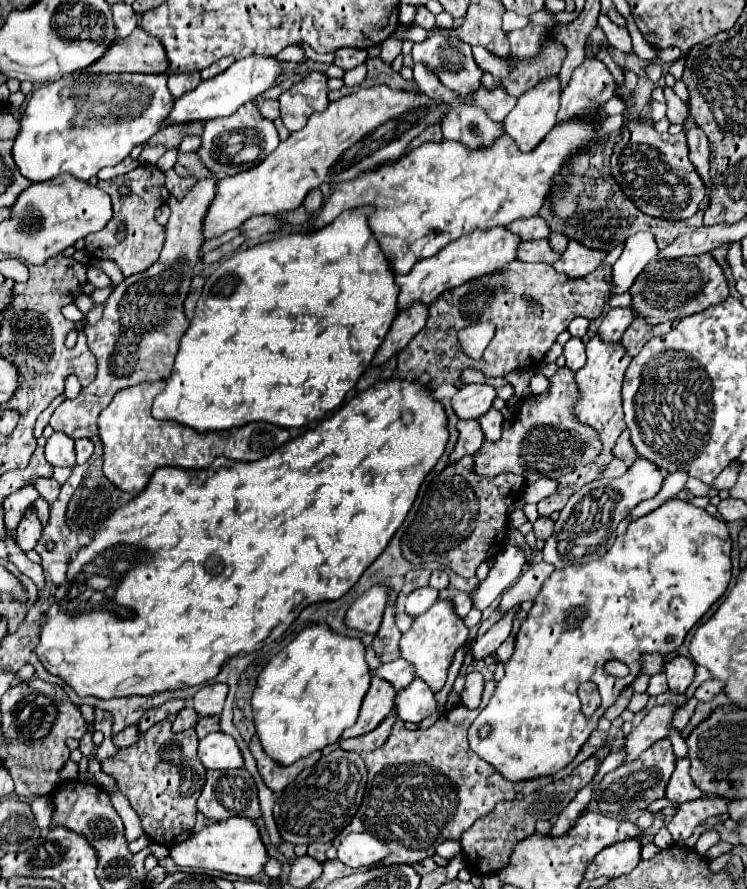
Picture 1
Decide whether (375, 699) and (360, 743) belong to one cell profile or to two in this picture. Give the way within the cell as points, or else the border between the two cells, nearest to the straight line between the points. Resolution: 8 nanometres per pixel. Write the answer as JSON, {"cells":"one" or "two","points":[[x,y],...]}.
{"cells":"two","points":[[341,738],[353,738],[356,736],[363,736],[364,734],[368,734],[368,732],[373,732],[390,715],[390,712],[393,711]]}

